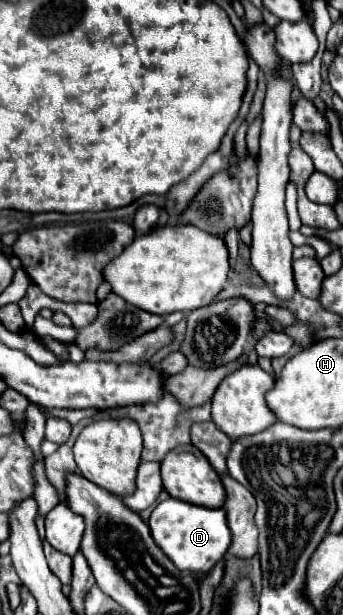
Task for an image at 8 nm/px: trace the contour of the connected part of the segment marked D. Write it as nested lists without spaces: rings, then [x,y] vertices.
[[[171,497],[153,509],[149,517],[149,529],[157,547],[175,563],[175,567],[191,573],[209,573],[211,567],[223,559],[231,543],[223,507],[207,509]]]

